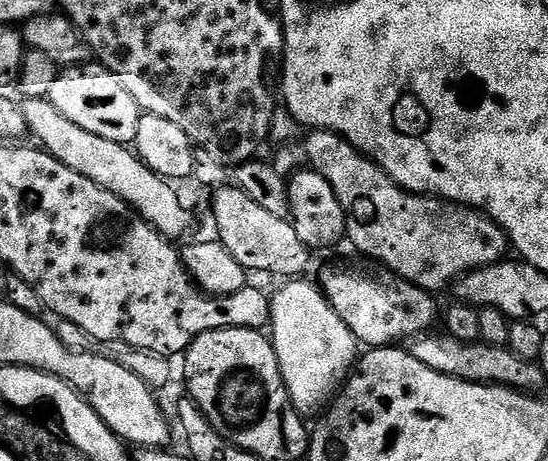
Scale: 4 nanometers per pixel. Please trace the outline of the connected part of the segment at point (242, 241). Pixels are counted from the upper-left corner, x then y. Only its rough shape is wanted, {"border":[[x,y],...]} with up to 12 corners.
{"border":[[235,185],[211,195],[215,238],[245,271],[307,276],[314,251]]}

